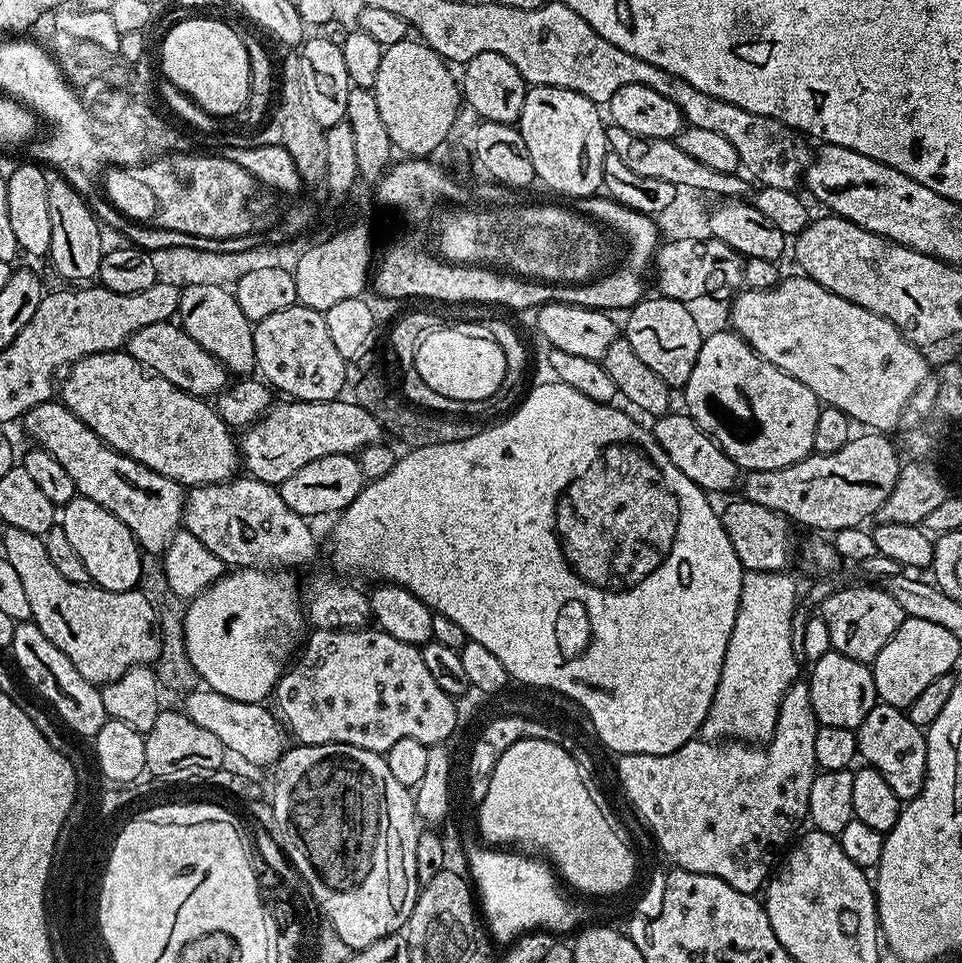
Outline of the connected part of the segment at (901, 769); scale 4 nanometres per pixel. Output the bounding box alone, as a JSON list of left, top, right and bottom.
[855,702,928,801]

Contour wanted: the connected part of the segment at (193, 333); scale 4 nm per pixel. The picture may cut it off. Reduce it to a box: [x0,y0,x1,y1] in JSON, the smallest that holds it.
[178,285,257,378]

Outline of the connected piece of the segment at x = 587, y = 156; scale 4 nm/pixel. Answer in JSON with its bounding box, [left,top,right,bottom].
[518,86,610,196]

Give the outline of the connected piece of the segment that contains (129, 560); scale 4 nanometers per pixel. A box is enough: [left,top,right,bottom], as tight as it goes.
[62,494,142,592]

